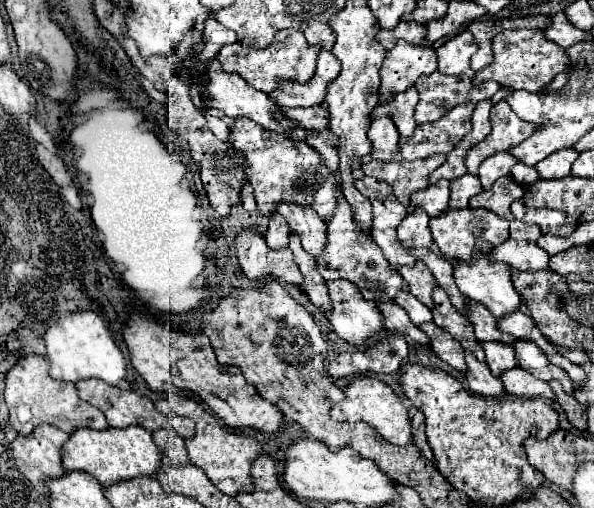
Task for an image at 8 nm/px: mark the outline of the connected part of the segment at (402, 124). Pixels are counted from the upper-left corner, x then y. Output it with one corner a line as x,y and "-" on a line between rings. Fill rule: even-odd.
410,87
402,95
394,97
390,103
378,105
370,113
370,119
382,117
382,115
390,115
390,119
394,121
396,129
400,131
400,135
410,137
414,133
414,129
416,129
416,121
414,121
414,107
416,107
416,103
418,103
418,91
414,87

